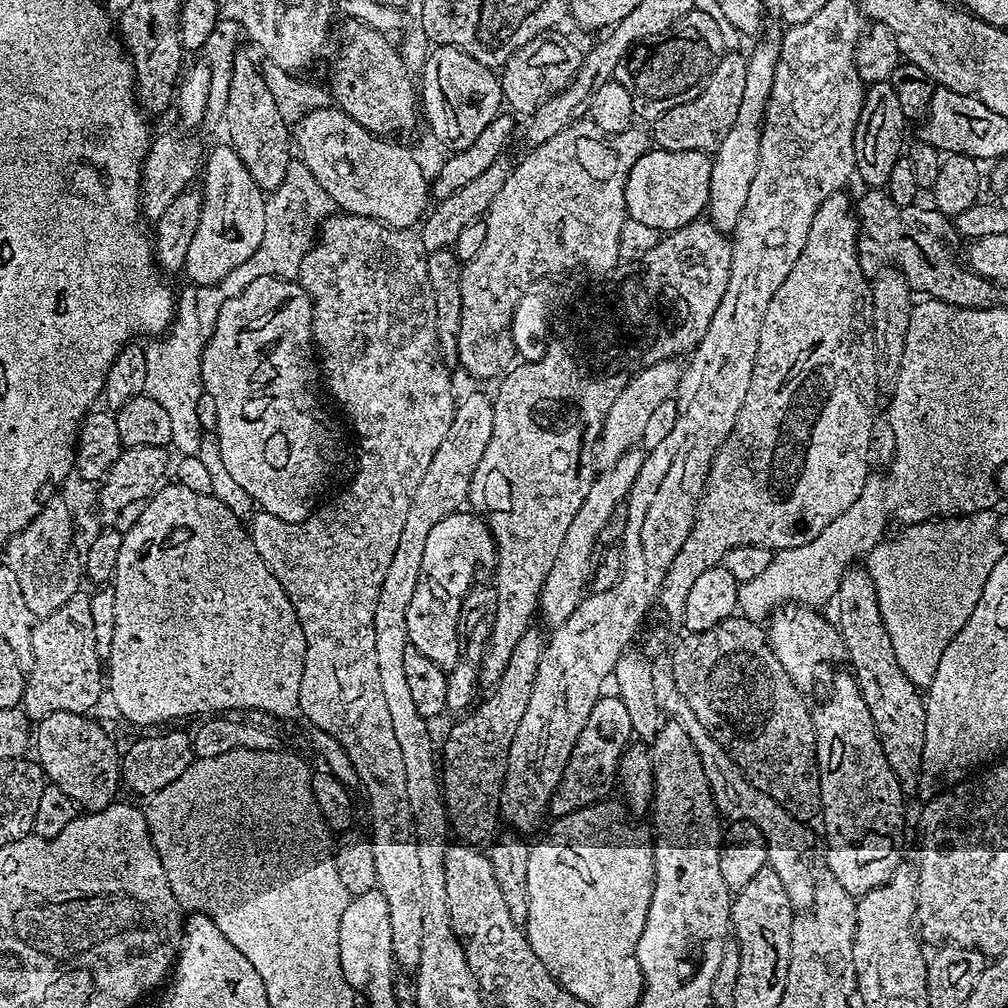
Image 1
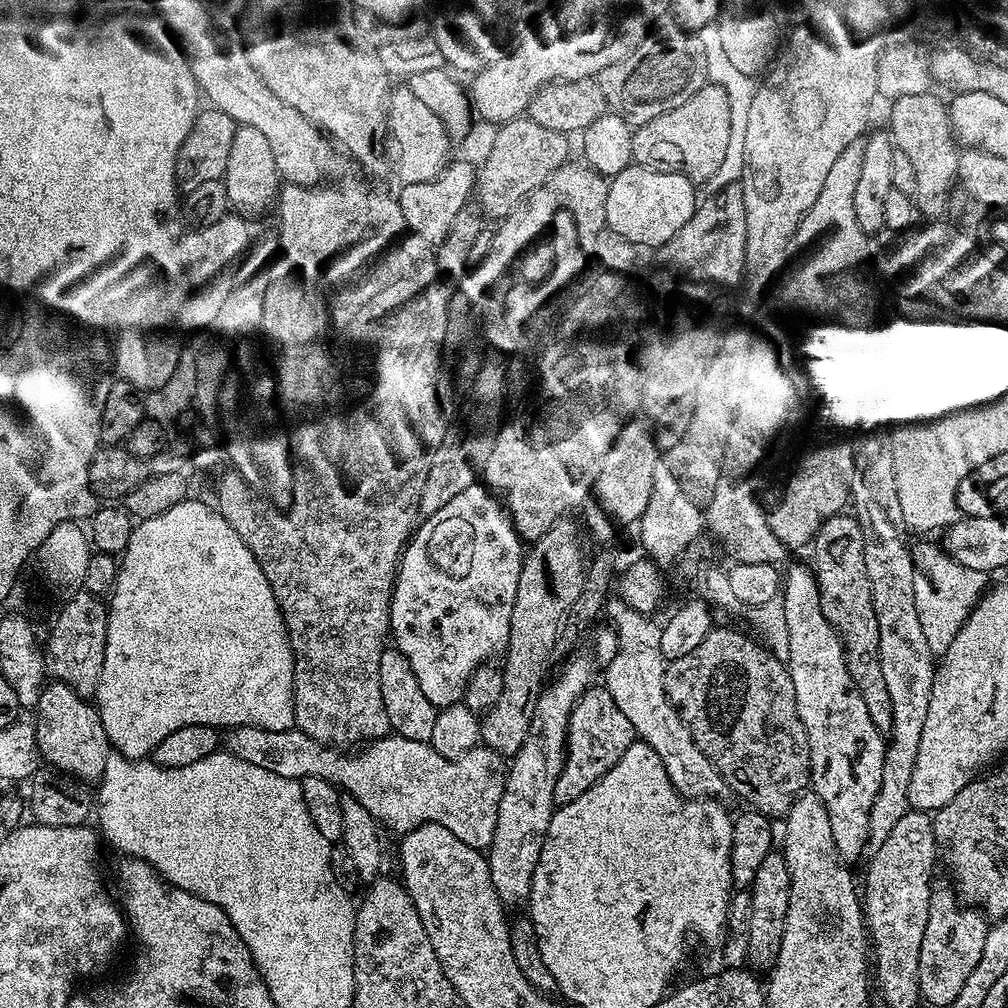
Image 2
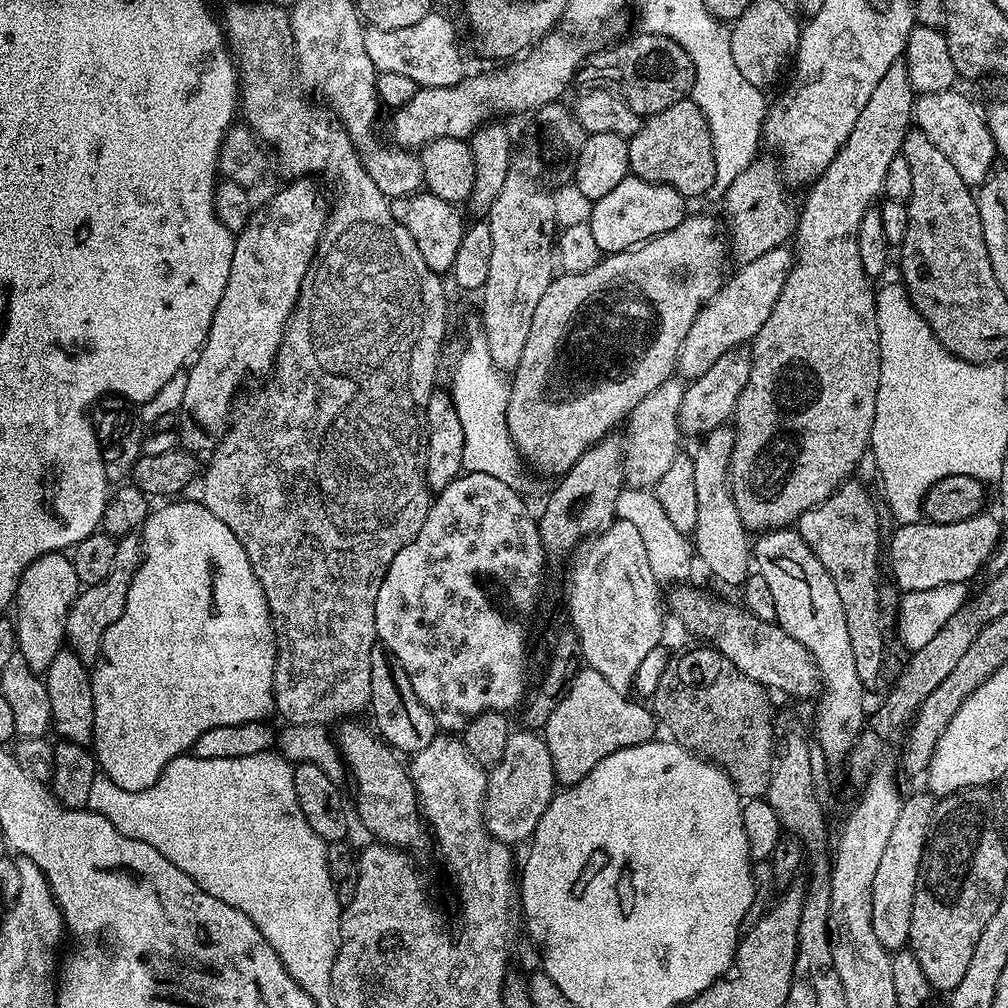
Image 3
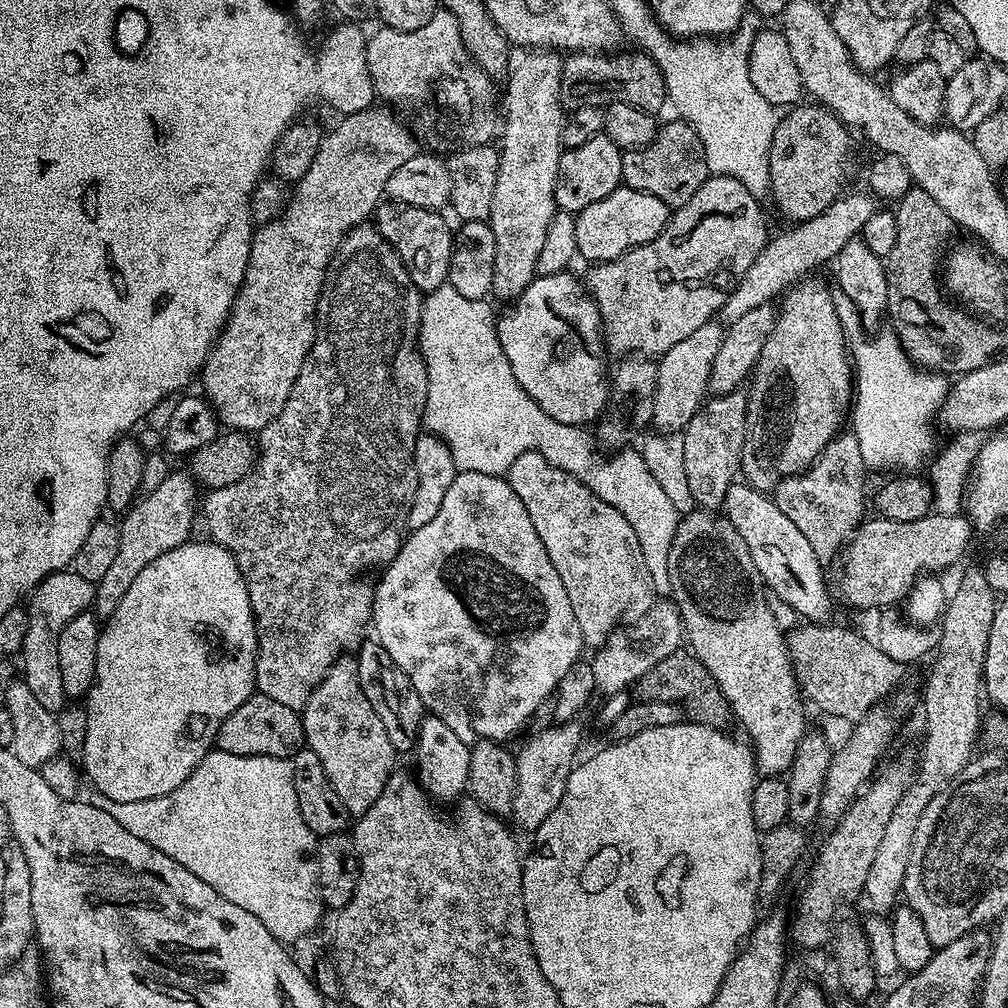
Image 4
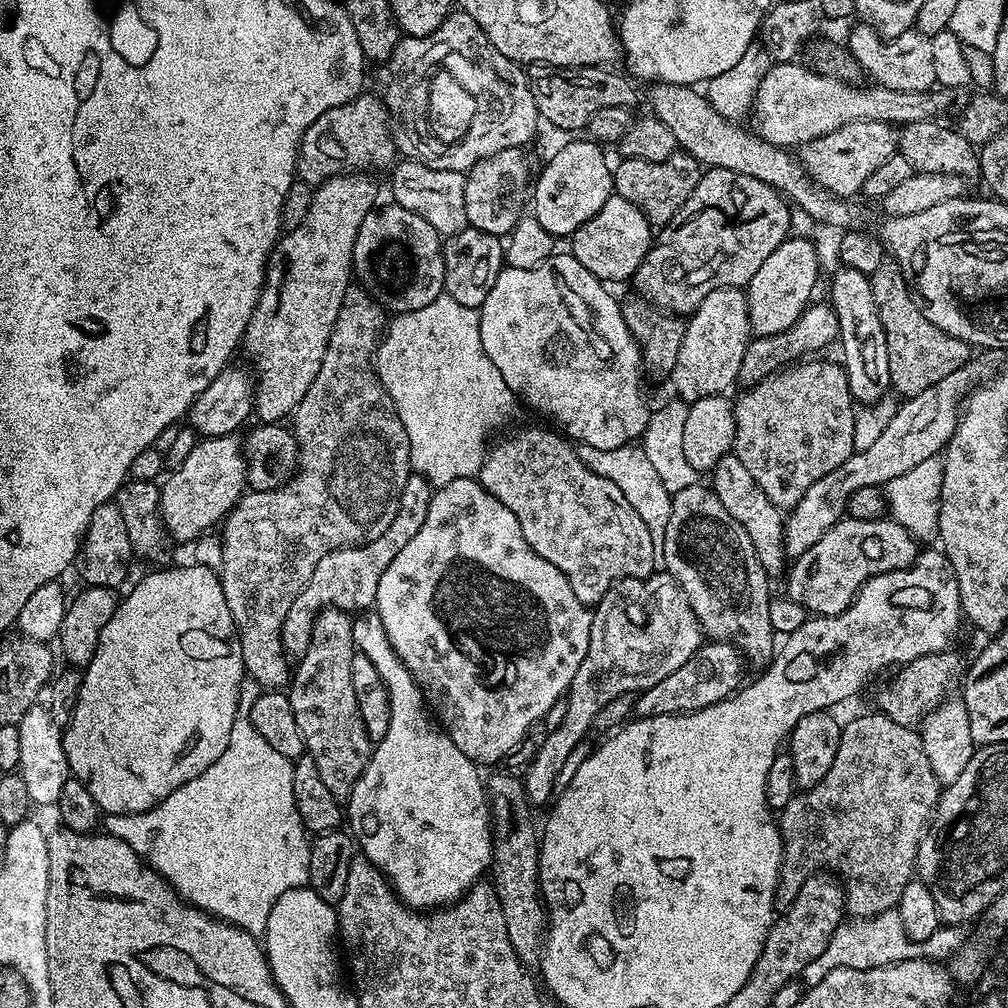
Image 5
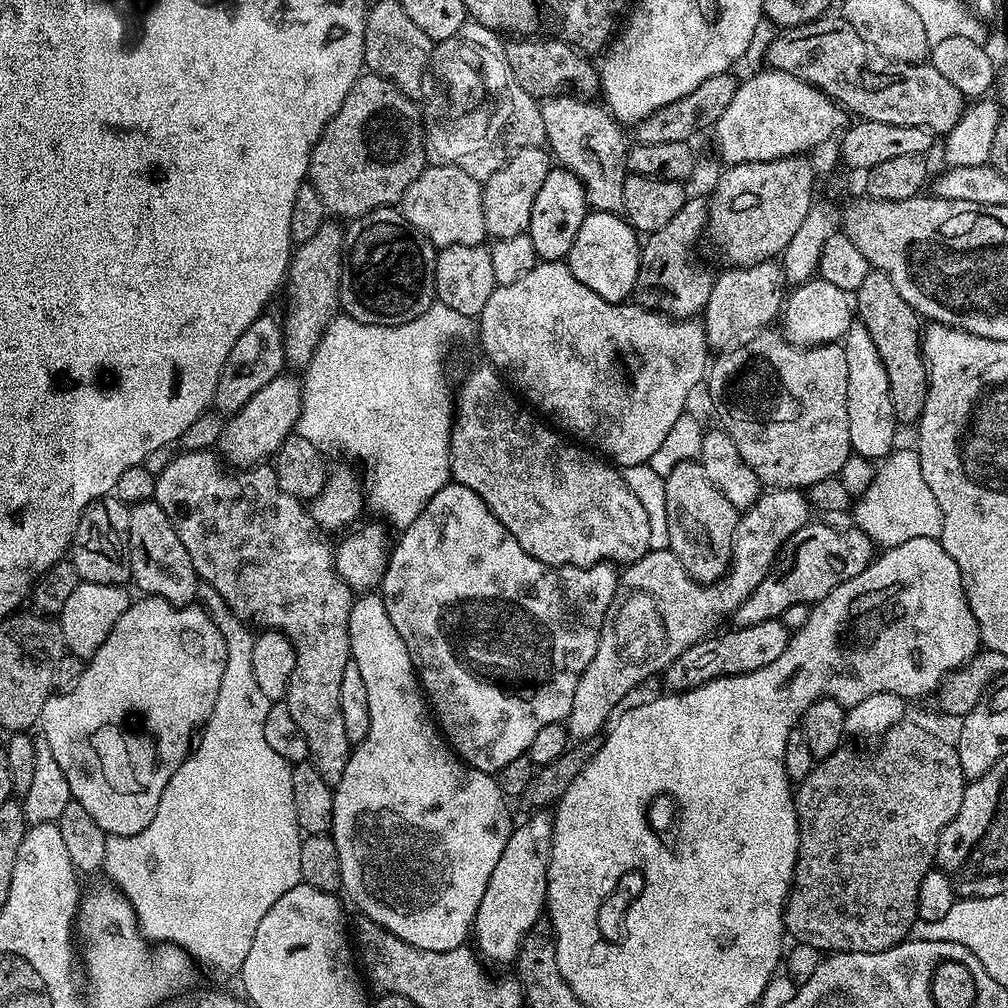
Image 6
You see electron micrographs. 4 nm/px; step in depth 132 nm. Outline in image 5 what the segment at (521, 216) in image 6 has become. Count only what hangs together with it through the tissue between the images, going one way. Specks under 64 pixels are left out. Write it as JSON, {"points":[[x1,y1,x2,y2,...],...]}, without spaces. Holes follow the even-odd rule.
{"points":[[499,148,499,150,497,150,493,156,487,156,485,160,479,160,473,168,468,169,464,178,464,189,466,190,466,218,468,219,469,228,486,230,486,234,494,234,495,236,504,238,507,237,509,232,511,232,513,226,515,226,516,223,520,221,520,217,522,215,522,209,520,209,520,203,522,203,523,200,525,203,526,189,529,187,530,184,530,176,528,180,528,160,526,157,524,157,524,154,526,154,524,148,511,148,510,150,502,150,501,148]]}

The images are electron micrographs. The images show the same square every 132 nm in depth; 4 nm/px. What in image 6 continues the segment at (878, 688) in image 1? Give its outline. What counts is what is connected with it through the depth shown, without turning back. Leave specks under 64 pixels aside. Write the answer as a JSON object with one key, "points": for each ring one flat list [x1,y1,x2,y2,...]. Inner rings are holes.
{"points":[[761,330,721,351,706,373,706,388,708,384,712,408,721,420,717,421,734,438,738,454,758,474,761,485,806,490,811,484,835,477,853,455,850,414,846,414,846,354,839,343,800,347,789,342,783,331,772,331]]}

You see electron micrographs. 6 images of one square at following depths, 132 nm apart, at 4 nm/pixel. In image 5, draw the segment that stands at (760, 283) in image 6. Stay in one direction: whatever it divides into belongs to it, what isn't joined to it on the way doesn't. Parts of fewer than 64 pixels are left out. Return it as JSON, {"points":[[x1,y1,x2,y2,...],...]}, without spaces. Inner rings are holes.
{"points":[[719,288,708,294,696,311,687,317,684,326,682,350,678,350,678,362,674,362,670,377,670,383,676,387,675,395,691,402,727,393,727,388,739,381,739,367,752,339,745,289]]}

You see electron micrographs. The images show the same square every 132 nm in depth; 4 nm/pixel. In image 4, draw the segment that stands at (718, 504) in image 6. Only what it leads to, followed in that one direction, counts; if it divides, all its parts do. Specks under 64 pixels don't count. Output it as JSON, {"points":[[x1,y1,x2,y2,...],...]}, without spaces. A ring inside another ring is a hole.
{"points":[[708,510,688,512,681,519,674,536,668,555,666,579,672,587,671,599,684,619,687,647,716,679,734,720,736,716,737,722,748,731,747,739,754,749,757,773,760,776,787,773,806,731,806,704,802,699,792,660,788,657,786,632,779,628,774,614,770,612,765,582,758,574,758,566,754,566,754,558,750,558,746,542,742,542,742,534,734,530,732,523,723,514,713,514]]}

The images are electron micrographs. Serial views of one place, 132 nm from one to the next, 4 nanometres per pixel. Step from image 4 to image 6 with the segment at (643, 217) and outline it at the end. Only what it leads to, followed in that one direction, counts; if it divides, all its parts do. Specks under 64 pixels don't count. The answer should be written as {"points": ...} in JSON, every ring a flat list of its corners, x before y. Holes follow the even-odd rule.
{"points":[[592,210,582,226,578,226,566,263,574,278,578,278,582,286,590,286,598,298,611,304,622,304,635,293,641,247,641,237,623,215]]}

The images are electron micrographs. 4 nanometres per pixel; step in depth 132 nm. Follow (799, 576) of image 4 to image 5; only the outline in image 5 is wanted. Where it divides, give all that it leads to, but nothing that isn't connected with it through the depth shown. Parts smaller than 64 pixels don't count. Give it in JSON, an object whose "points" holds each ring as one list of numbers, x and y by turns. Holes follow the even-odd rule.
{"points":[[735,454,722,457,712,467,710,477,712,477,710,487,716,493,718,502,722,502,722,506,728,511,730,518,742,522,746,534,750,534,750,542,754,542,754,550,758,554,760,565,763,566,769,577,776,578,776,575,780,571,783,573,786,568,784,550,786,520,781,509,777,508,774,502,770,502,770,498,766,498,762,486,758,486,758,482,754,482,754,478,750,478,750,470,746,470,746,466,742,466,742,462]]}

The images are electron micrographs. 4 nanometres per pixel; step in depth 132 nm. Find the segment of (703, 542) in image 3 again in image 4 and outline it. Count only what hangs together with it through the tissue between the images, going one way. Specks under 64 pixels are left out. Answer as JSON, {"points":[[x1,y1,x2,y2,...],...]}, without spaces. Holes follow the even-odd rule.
{"points":[[740,390,705,401,682,432,688,486,695,505,704,510,723,507,730,486,740,472,742,450,748,429,748,398]]}

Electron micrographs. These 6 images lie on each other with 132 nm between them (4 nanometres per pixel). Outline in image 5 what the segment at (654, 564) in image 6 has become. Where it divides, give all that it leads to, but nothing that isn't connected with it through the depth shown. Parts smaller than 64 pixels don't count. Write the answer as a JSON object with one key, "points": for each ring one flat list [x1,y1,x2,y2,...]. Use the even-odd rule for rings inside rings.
{"points":[[969,362,954,370,954,374,946,374,942,382,934,382,934,386,922,390,922,394,907,397,897,407,890,422,886,422,886,430,878,434,878,439,867,450,853,452,850,458,846,458,846,462,842,462,842,466,818,478,818,482,814,482,814,486,810,486,800,501,790,509,784,526,785,553,792,558,802,555,810,550,810,546,814,546,814,542,818,542,818,538,822,538,822,534,826,534,826,530,845,519,848,496,854,494,854,490,862,490,862,486,880,488,888,485,892,479,913,470,926,458,940,456,954,434,968,393,989,375,987,372,986,365],[667,570,653,571,644,578,628,576,612,584,592,613,590,646,582,666,578,666,576,683,567,693,562,726,548,733,530,770,522,777,529,801,533,805,547,805,553,799,554,780,562,774,566,758,574,747,585,743,584,735,592,732,594,714,606,702,614,702,614,698,627,692,639,694,662,682,666,674,674,674,678,666,686,666,686,658,693,656,701,643,698,618,686,594]]}

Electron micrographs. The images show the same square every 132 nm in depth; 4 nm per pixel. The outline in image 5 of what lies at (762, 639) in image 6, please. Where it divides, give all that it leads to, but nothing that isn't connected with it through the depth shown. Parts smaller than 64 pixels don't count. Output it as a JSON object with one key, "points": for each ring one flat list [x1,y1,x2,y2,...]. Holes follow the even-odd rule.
{"points":[[724,640,701,643,693,656,686,658,686,666,678,666,674,674,666,674,662,682,652,688,646,688,634,700,634,712,637,717,679,716,697,712,706,706,714,706,725,700,741,687,745,679,746,661,739,648,727,644]]}

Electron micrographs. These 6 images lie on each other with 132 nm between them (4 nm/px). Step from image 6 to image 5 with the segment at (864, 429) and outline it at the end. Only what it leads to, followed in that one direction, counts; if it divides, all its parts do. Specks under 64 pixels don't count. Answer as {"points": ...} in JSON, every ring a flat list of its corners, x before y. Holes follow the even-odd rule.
{"points":[[843,266,831,273,832,299,830,305,837,316,838,345,844,351,842,363,850,382,850,394,860,406,880,403,889,395,890,354,886,354,886,330,882,330,882,318,878,318,878,306,874,306,872,281,858,270]]}

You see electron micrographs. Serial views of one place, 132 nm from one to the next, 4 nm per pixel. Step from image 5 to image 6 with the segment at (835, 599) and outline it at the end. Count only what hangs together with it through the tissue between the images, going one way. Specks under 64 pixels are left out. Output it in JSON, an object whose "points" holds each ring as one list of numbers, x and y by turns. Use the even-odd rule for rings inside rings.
{"points":[[809,522,799,528,784,547,772,568,758,582,752,594,736,607,734,622,736,628,754,626,758,622,780,618,784,610,799,603,813,605,817,600,826,598,842,582,862,574,874,558,874,541,855,526,831,528,828,524]]}

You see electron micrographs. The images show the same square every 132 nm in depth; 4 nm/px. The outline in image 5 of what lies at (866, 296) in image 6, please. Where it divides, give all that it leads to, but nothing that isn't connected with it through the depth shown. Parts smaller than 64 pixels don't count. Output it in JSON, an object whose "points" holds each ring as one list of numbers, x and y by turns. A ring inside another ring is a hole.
{"points":[[895,262,878,266,871,276,874,290,874,306,878,306,878,318,882,318,882,330,886,330,886,354,890,354,891,391,897,397,907,398,922,394,934,382,942,382,946,374,954,374,962,365,969,363,970,345,965,340,938,330,930,318,924,316,909,283,904,279]]}

